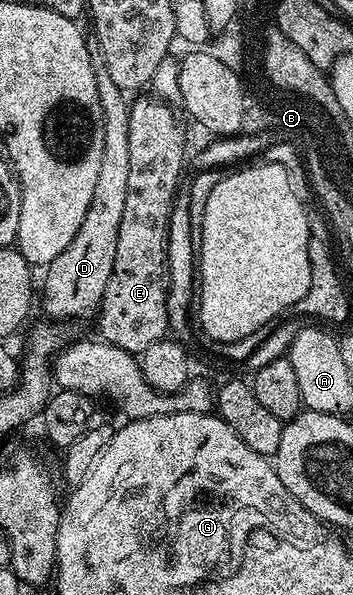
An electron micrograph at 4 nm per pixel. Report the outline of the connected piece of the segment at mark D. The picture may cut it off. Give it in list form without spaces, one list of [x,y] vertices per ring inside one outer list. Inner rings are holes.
[[[93,38],[88,41],[91,66],[95,70],[95,86],[99,90],[99,106],[103,106],[103,159],[99,178],[95,182],[95,194],[91,194],[91,206],[87,206],[87,214],[83,214],[83,224],[71,244],[59,258],[55,258],[44,269],[45,289],[40,289],[39,304],[45,307],[50,321],[73,320],[76,316],[85,316],[100,305],[103,294],[107,290],[107,282],[111,278],[111,270],[115,266],[115,246],[119,242],[119,222],[123,218],[123,205],[127,199],[127,178],[131,171],[131,118],[129,117],[130,97],[115,82],[111,82],[111,74],[107,74],[107,66],[103,62],[103,54],[99,50],[99,42]]]

